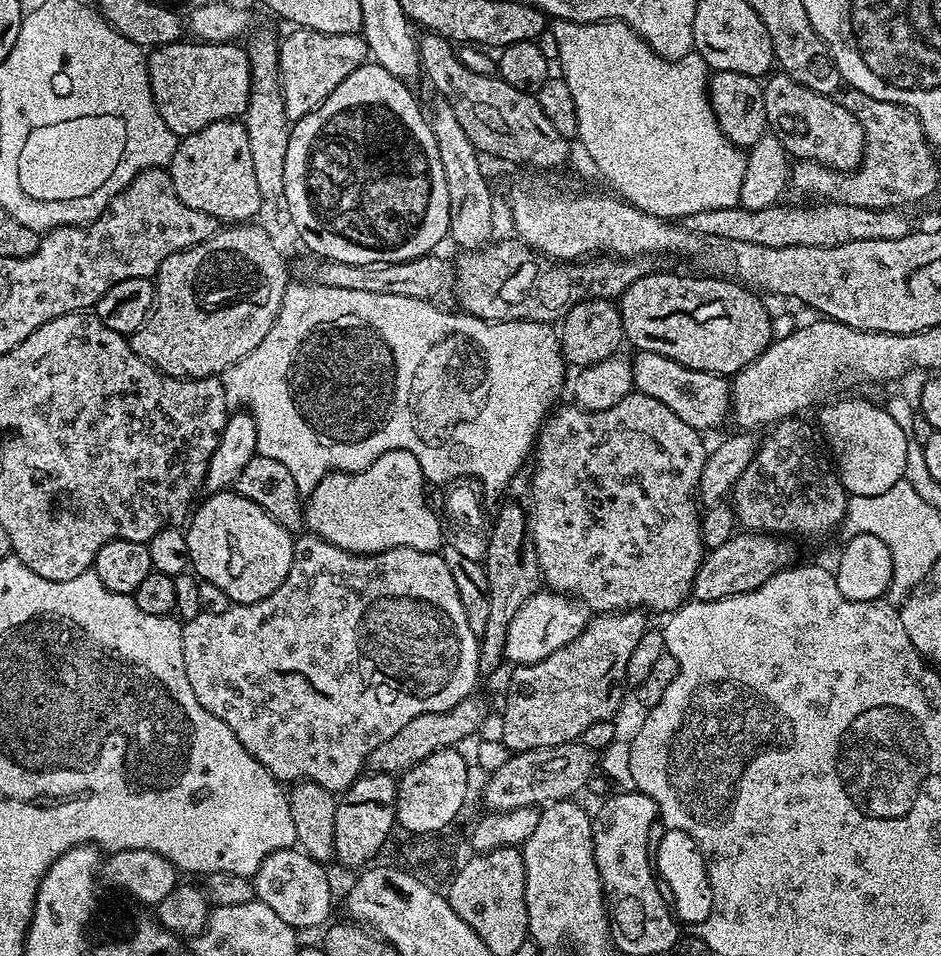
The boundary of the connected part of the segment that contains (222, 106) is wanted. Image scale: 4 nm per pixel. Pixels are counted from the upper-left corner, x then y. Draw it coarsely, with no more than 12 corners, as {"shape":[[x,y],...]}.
{"shape":[[164,44],[148,56],[178,138],[243,117],[247,47]]}

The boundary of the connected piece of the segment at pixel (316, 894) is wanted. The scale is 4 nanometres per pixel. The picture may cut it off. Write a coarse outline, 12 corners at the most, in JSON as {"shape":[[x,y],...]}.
{"shape":[[299,847],[251,877],[256,899],[294,929],[329,923],[327,867]]}

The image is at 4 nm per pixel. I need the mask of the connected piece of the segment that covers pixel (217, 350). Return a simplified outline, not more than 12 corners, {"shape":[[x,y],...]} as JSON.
{"shape":[[271,234],[170,254],[138,358],[220,376],[270,334],[290,277]]}

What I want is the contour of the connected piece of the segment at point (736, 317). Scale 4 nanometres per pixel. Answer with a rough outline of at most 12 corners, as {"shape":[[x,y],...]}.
{"shape":[[653,270],[618,297],[624,339],[731,378],[772,343],[753,289]]}

